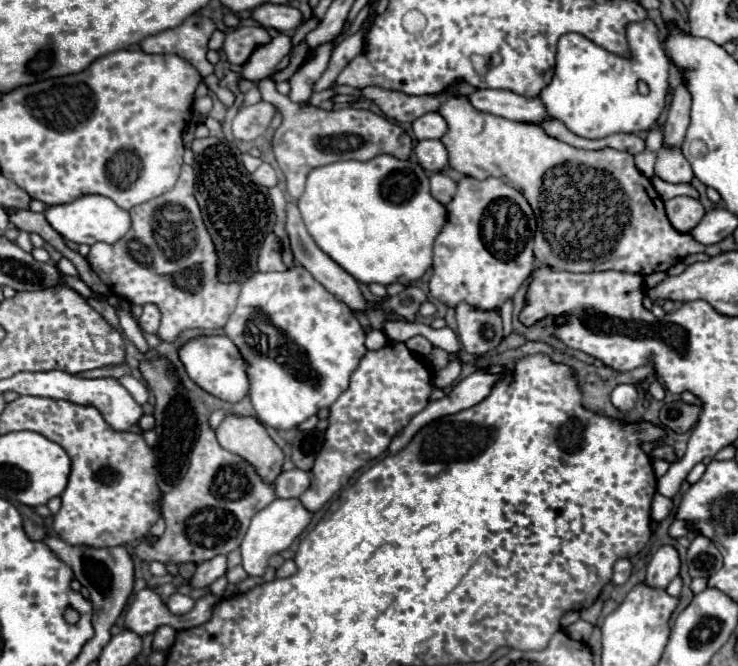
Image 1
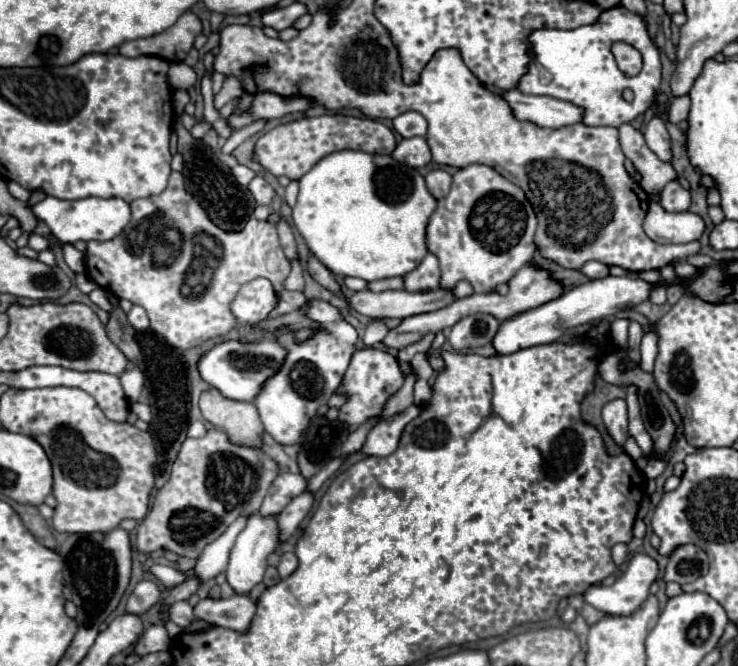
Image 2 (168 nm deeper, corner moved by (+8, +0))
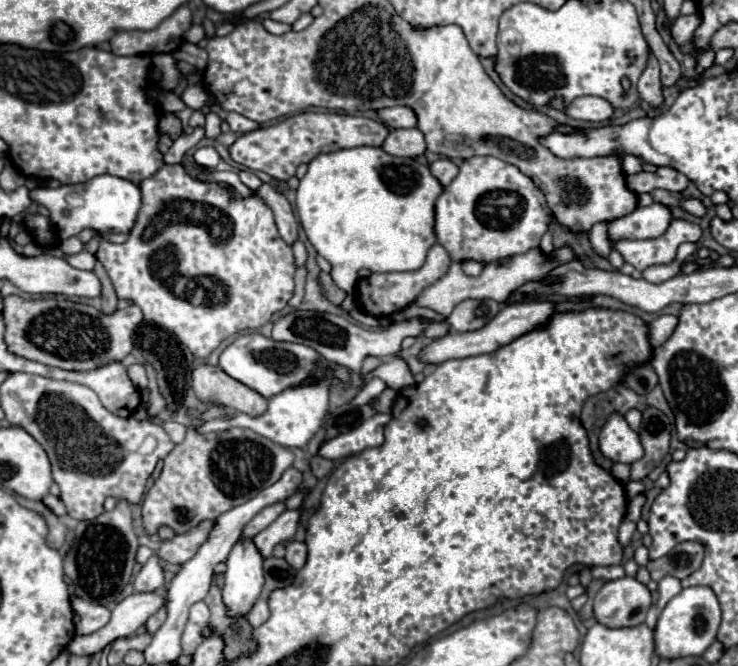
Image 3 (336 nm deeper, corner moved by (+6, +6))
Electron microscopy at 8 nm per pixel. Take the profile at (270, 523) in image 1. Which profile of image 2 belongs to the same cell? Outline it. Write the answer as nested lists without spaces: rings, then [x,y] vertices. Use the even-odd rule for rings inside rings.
[[[252,514],[248,518],[246,528],[238,534],[236,544],[234,544],[232,552],[230,552],[230,564],[228,564],[228,570],[226,570],[226,578],[228,578],[228,584],[232,586],[234,594],[246,596],[256,584],[262,582],[264,570],[266,570],[266,558],[276,548],[278,548],[278,524],[276,524],[276,518],[274,516],[264,518],[260,514]]]

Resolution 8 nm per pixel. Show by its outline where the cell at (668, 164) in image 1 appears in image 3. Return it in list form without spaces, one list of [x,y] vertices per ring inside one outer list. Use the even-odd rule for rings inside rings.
[[[650,56],[650,62],[638,80],[638,92],[640,92],[640,98],[644,102],[648,102],[652,108],[660,108],[664,104],[660,68],[658,68],[658,60],[654,56]]]

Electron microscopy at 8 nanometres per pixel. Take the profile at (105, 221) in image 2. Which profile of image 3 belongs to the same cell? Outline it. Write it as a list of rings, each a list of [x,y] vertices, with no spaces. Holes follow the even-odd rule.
[[[102,174],[92,178],[86,184],[72,184],[72,186],[58,186],[58,188],[34,188],[30,190],[32,202],[46,206],[50,212],[52,226],[56,228],[56,238],[60,242],[68,240],[70,236],[78,236],[84,228],[92,228],[100,234],[126,234],[134,226],[134,218],[140,208],[140,188],[128,180]]]

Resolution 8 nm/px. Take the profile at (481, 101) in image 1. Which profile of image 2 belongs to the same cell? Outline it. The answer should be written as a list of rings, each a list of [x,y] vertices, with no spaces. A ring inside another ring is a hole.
[[[516,88],[506,92],[504,98],[512,106],[516,118],[534,122],[538,126],[560,128],[578,124],[584,118],[584,110],[566,100],[556,100],[550,96],[528,96]]]

